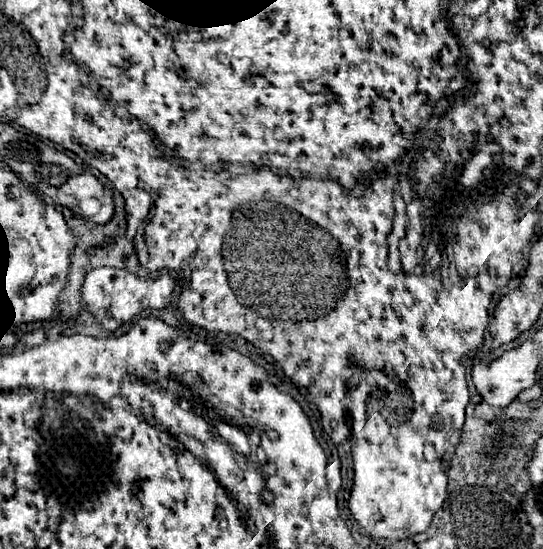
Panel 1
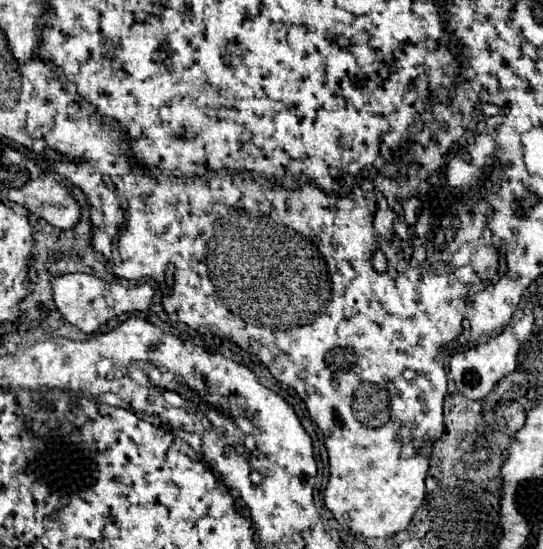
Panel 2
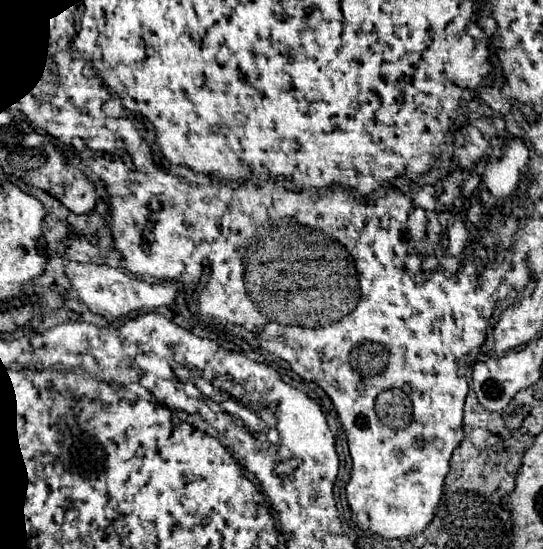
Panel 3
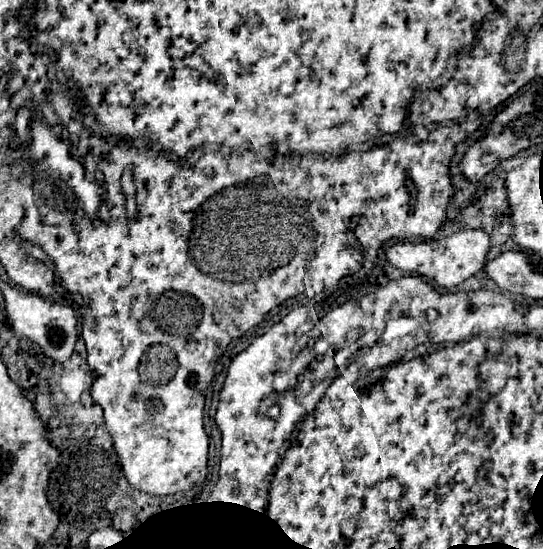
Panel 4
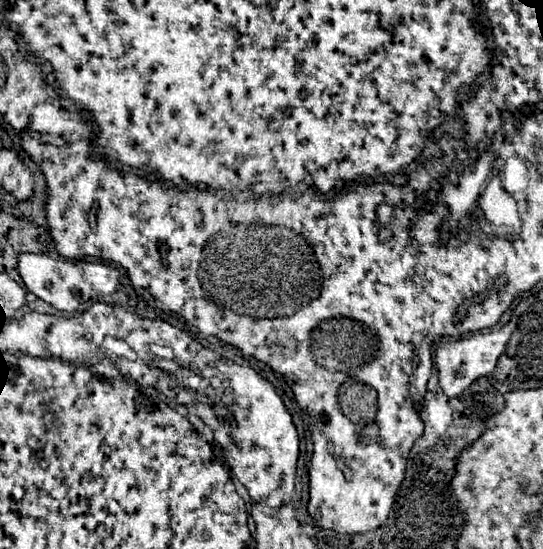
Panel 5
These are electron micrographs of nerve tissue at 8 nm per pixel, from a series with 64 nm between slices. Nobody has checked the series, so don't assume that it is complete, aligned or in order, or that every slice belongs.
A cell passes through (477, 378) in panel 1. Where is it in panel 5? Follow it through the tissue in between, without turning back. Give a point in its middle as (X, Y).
(461, 363)

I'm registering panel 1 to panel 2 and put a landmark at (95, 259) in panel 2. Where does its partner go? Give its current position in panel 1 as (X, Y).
(121, 253)

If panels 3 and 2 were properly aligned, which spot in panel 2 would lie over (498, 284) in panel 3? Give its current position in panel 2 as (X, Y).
(471, 272)

